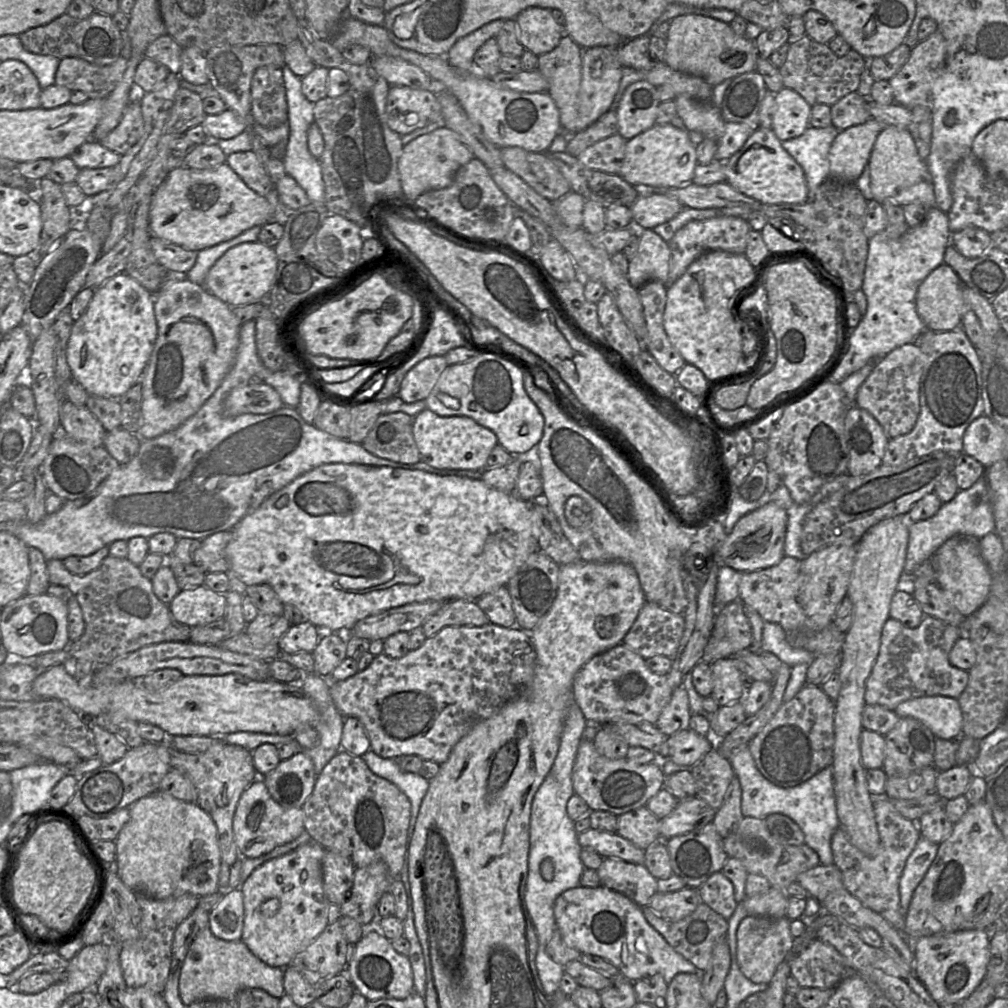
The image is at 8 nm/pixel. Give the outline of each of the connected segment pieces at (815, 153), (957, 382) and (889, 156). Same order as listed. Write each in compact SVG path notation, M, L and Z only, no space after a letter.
M832 125L825 128L814 128L809 126L802 135L781 142L783 148L797 161L797 163L804 170L808 186L807 201L813 202L818 186L823 181L830 178L828 152L833 140L839 132L840 131Z
M962 327L943 332L926 329L914 344L922 351L920 412L909 433L888 440L881 462L887 466L899 466L934 451L962 453L965 430L984 413L980 354Z
M885 126L875 140L868 162L874 200L879 203L891 200L901 206L918 203L927 209L935 207L932 176L926 161L919 156L913 137L907 128Z

